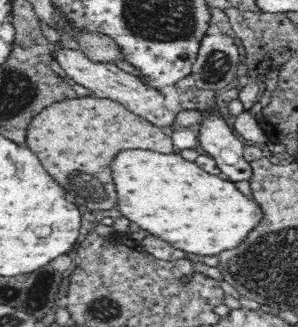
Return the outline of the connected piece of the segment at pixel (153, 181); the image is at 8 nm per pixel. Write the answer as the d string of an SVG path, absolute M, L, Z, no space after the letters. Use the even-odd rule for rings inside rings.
M121 150L112 164L111 176L117 190L116 209L129 221L179 250L200 257L218 255L239 246L263 220L261 207L239 192L233 182L205 172L178 153Z

